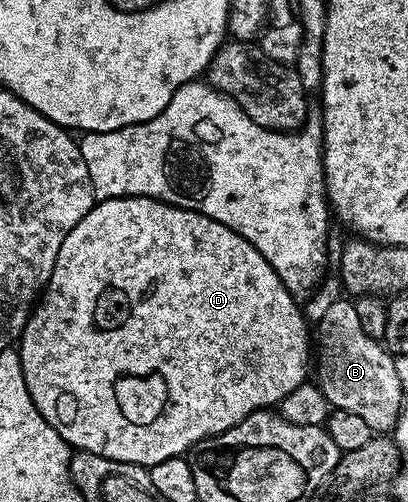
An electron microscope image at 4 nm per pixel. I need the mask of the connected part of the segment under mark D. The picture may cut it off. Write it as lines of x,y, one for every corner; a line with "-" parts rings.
128,195
122,199
102,199
94,202
93,208
85,214
83,221
79,221
79,225
75,225
75,229
71,229
71,233
67,233
67,237
63,237
63,245
59,245
59,257
55,257
55,269
51,273
49,282
45,284
44,292
34,306
27,325
21,330
19,354
23,365
23,377
27,381
27,394
29,394
29,400
35,405
35,409
39,409
41,416
57,430
61,440
68,443
70,448
77,451
90,451
99,457
107,457
117,465
134,463
137,467
148,469
159,465
159,461
184,456
199,441
209,439
212,435
218,435
239,425
239,421
243,421
251,413
262,409
276,408
292,391
299,389
301,383
306,382
308,375
305,374
308,371
310,374
311,371
311,327
310,324
309,327
305,324
305,315
301,312
301,307
302,304
293,298
287,285
283,285
283,281
279,281
279,273
275,273
275,269
271,269
271,265
267,265
267,257
263,257
263,253
259,253
259,249
255,249
255,245
251,245
251,241
247,241
239,233
235,233
235,229
227,229
227,225
198,211
173,207
169,203
162,203
159,199
148,199
138,195

